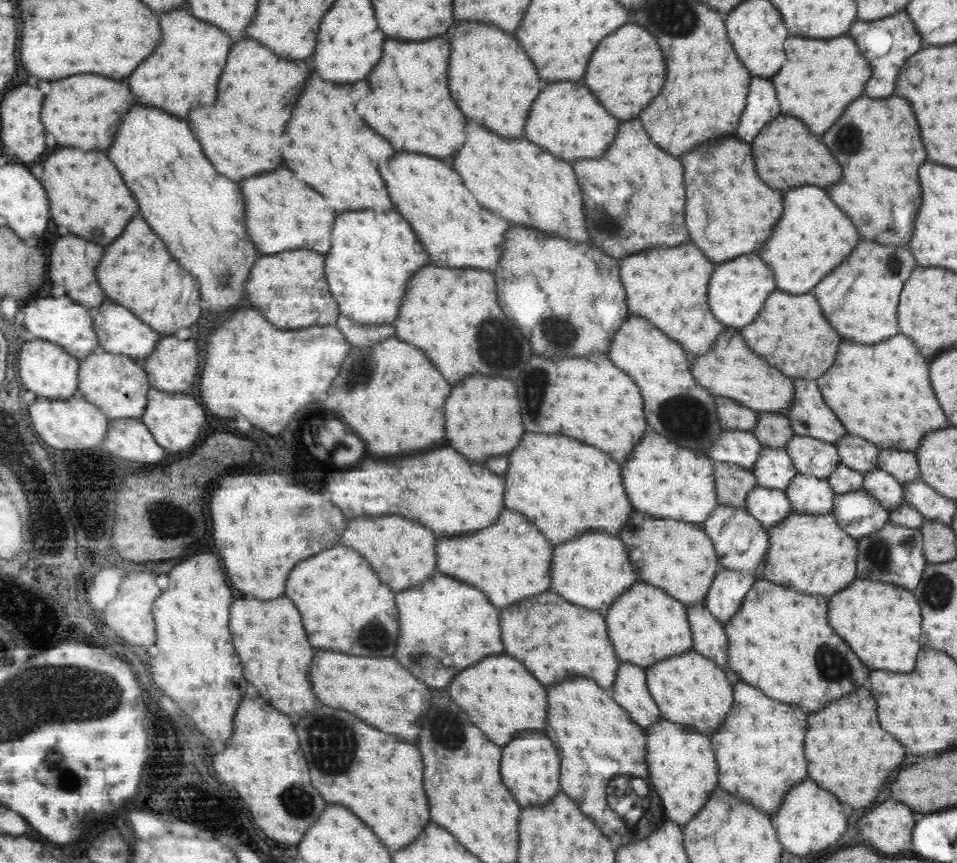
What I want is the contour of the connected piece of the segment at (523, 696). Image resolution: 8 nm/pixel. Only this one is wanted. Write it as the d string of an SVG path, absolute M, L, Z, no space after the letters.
M506 654L484 658L478 666L462 670L462 674L450 682L448 694L470 714L470 722L482 726L498 746L506 746L520 730L542 730L546 724L546 690L518 660Z

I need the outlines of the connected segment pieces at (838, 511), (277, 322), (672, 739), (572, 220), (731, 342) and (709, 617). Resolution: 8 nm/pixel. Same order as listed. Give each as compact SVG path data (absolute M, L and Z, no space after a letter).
M863 488L836 494L832 513L837 522L855 539L868 537L889 524L889 509Z
M290 250L286 254L258 258L258 266L254 266L254 274L250 274L246 294L254 308L262 312L264 308L270 310L270 314L266 312L266 320L274 326L282 326L282 330L334 325L340 317L340 308L326 284L324 256L312 250Z
M665 718L656 725L644 729L647 735L648 760L650 760L650 782L662 802L663 810L668 812L672 822L680 826L690 822L698 810L706 804L710 792L718 786L718 766L712 752L709 735L698 734L694 728L674 724Z
M470 120L470 126L466 126L466 134L470 134L470 138L466 138L466 146L458 150L460 154L456 154L452 162L458 174L466 178L466 186L470 186L470 192L474 194L474 198L478 198L478 202L482 202L486 210L494 210L494 214L498 214L500 218L506 218L512 224L538 229L549 235L574 242L589 242L586 218L582 212L582 192L576 184L576 174L568 162L558 160L552 154L548 156L544 148L528 140L500 138L498 134L488 132L486 128L482 128L472 120Z
M725 326L718 336L716 345L708 354L688 357L693 377L714 397L734 399L750 410L760 412L777 412L784 414L794 402L796 389L793 379L783 371L760 360L754 350L746 344L741 329Z
M705 603L686 606L691 630L693 649L718 663L729 675L730 682L738 682L738 676L728 666L727 650L729 639L723 624L709 611Z

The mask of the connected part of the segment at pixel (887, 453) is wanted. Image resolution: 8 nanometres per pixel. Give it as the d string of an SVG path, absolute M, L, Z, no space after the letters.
M879 449L877 457L878 469L889 471L903 484L921 478L921 467L915 451Z

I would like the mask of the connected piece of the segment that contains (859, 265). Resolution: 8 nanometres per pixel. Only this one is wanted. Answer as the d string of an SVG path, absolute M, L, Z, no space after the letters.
M862 242L862 246L858 246L858 250L854 250L854 254L850 254L850 258L846 258L846 262L842 262L842 266L838 266L838 270L834 270L834 274L830 274L826 282L820 282L818 290L812 292L818 294L818 302L822 302L826 318L830 318L834 326L838 326L838 334L842 334L842 338L848 338L858 344L876 344L886 340L888 336L898 334L898 296L914 268L916 260L904 246L880 246L876 242Z

